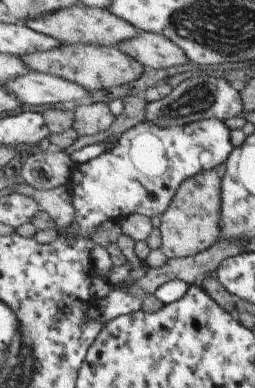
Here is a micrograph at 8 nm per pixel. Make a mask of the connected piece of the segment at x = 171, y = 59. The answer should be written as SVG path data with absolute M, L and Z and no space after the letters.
M142 32L137 38L126 40L118 47L144 67L154 69L168 69L189 61L182 48L171 39L152 32Z

